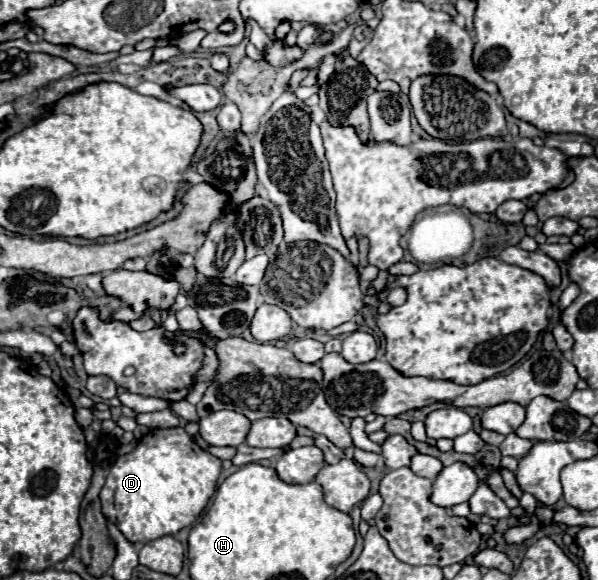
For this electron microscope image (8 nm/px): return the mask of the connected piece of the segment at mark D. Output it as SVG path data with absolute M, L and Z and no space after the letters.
M184 428L150 430L138 446L124 456L118 456L114 466L106 476L106 484L100 492L102 512L106 518L124 534L130 544L146 544L162 536L174 536L182 528L192 526L202 510L208 506L212 494L216 492L218 476L222 472L222 462L210 452L202 450Z

